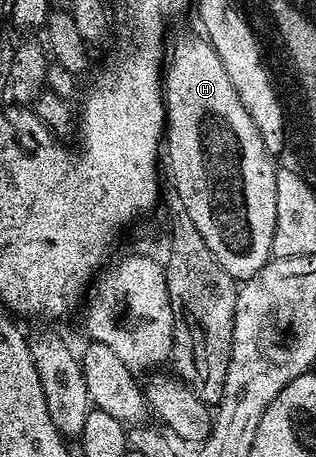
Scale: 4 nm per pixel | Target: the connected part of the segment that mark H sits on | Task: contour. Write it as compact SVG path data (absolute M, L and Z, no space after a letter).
M197 35L178 36L174 40L174 45L171 48L169 45L168 48L168 59L164 64L164 99L166 102L164 153L166 152L167 158L170 159L170 176L174 179L173 191L177 192L182 208L188 214L188 218L192 218L196 230L200 230L200 238L204 238L204 242L208 242L208 250L212 250L216 262L220 262L220 266L229 276L233 276L235 281L245 282L272 259L272 234L276 230L276 178L278 173L276 164L270 161L273 160L271 153L266 151L264 142L260 138L248 110L244 110L244 102L240 102L240 94L236 94L236 90L232 86L232 78L228 76L228 70L224 70L224 62L220 62L216 50L205 35Z

